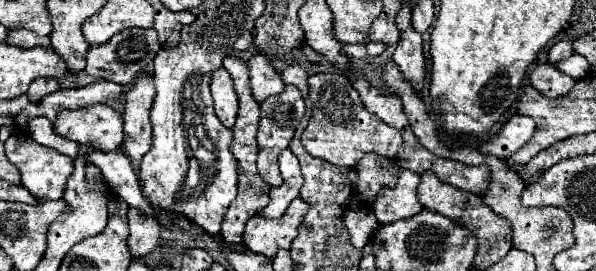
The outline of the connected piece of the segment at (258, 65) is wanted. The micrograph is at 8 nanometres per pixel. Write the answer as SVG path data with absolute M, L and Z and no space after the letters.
M253 55L247 61L249 75L251 75L251 93L257 103L263 103L267 97L277 95L285 89L285 83L281 81L279 73L273 69L271 61L265 55Z

